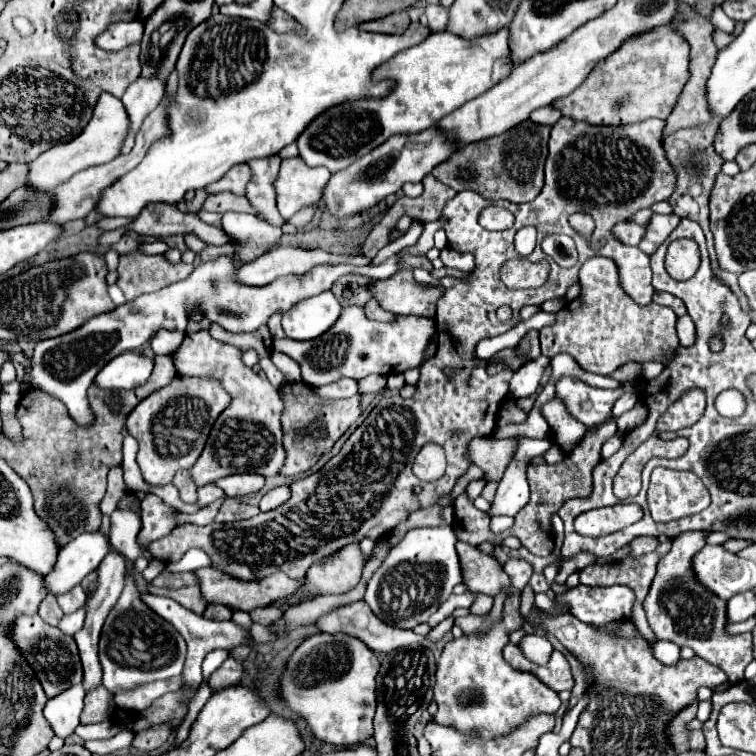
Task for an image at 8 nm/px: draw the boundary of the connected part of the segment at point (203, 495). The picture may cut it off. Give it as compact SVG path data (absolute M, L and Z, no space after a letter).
M210 483L210 485L198 487L198 501L196 501L196 505L198 507L206 507L206 505L210 505L210 503L222 499L222 497L224 497L224 491L218 489L214 483Z

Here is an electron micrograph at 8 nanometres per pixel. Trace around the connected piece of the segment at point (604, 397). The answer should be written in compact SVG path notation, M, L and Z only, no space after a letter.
M564 377L556 383L556 395L566 403L568 411L586 427L602 425L612 411L614 401L624 393L638 393L640 385L624 383L622 389L596 389L578 379Z

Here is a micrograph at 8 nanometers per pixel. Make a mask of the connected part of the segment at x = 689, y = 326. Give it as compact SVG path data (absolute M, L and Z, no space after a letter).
M684 317L678 319L678 339L680 339L682 347L690 347L694 343L696 329L694 329L692 321L684 321Z

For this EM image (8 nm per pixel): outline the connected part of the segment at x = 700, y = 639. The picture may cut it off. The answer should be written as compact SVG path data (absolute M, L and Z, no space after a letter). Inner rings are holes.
M708 530L687 531L673 539L672 549L660 559L656 577L644 599L644 611L658 639L672 641L678 647L690 647L698 657L720 667L730 683L738 683L744 679L746 665L754 659L752 635L726 633L726 601L720 601L714 593L706 593L704 585L696 581L696 573L692 573L692 557L706 545L709 533ZM664 593L670 593L670 597Z

